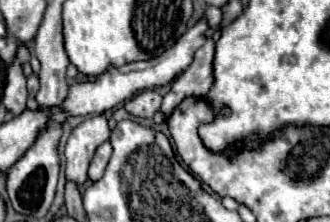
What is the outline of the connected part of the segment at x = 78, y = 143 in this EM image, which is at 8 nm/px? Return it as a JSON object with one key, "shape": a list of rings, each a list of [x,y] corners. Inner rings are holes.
{"shape":[[[104,115],[90,117],[72,131],[66,143],[66,181],[72,181],[76,187],[82,187],[88,181],[88,165],[94,151],[108,141],[108,137],[110,129]]]}

